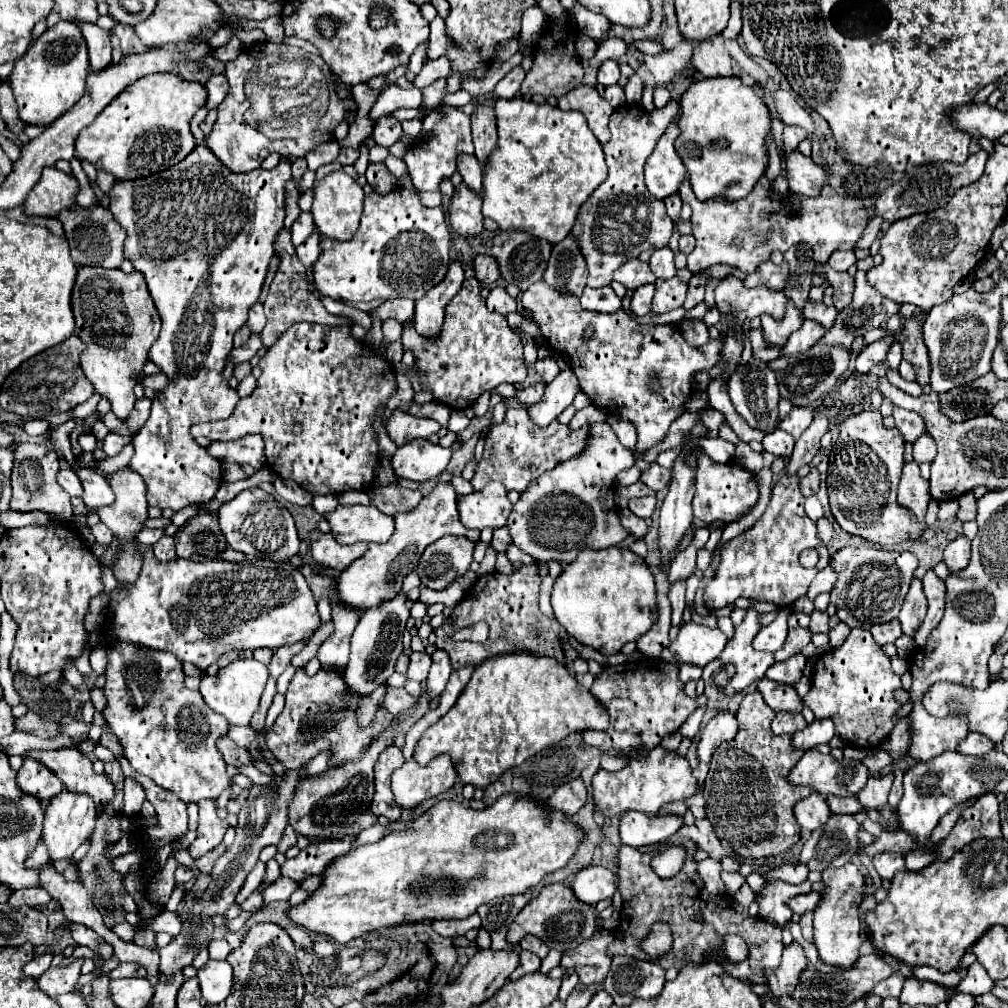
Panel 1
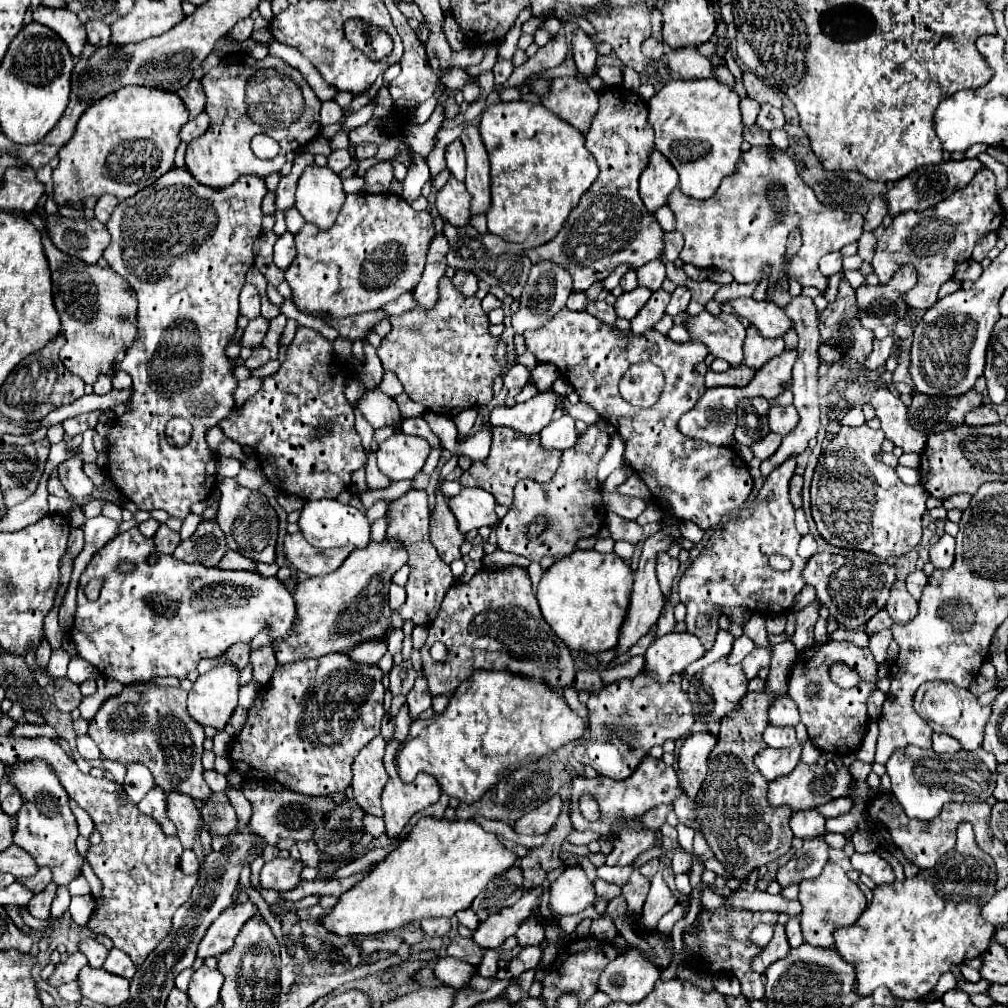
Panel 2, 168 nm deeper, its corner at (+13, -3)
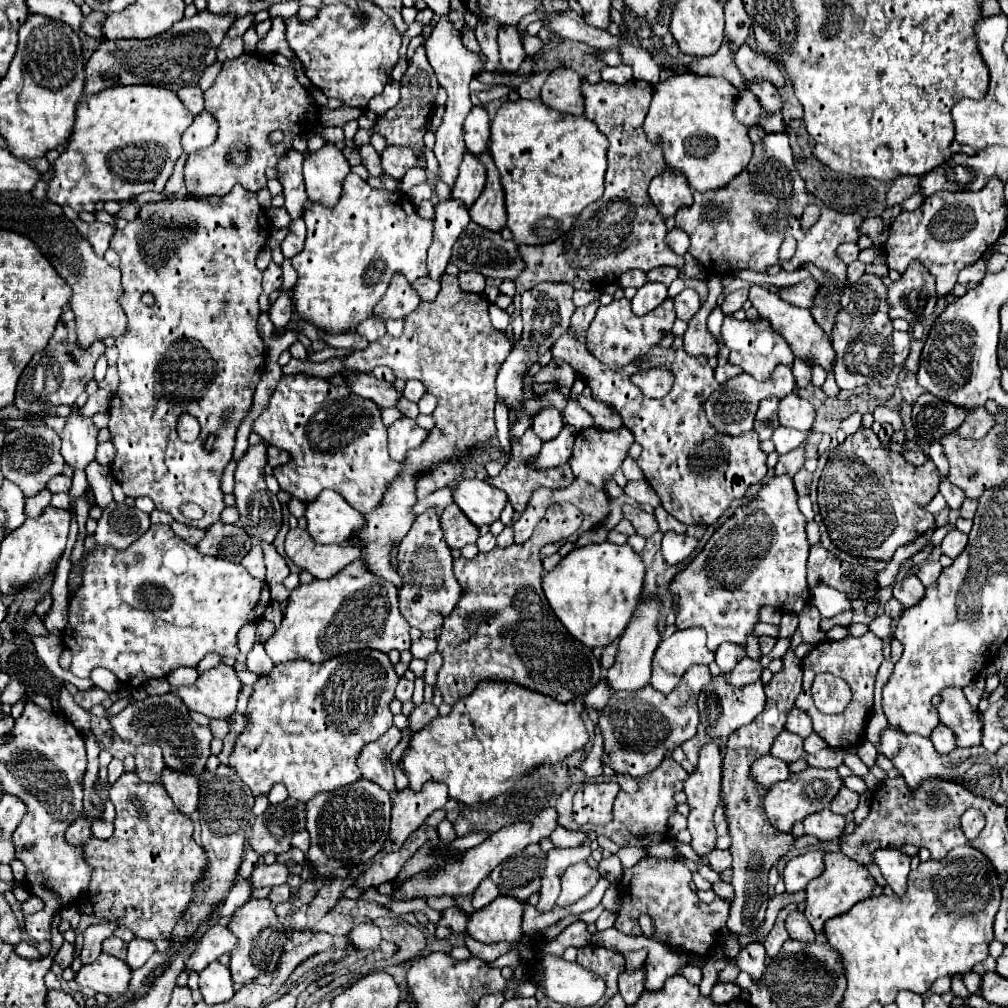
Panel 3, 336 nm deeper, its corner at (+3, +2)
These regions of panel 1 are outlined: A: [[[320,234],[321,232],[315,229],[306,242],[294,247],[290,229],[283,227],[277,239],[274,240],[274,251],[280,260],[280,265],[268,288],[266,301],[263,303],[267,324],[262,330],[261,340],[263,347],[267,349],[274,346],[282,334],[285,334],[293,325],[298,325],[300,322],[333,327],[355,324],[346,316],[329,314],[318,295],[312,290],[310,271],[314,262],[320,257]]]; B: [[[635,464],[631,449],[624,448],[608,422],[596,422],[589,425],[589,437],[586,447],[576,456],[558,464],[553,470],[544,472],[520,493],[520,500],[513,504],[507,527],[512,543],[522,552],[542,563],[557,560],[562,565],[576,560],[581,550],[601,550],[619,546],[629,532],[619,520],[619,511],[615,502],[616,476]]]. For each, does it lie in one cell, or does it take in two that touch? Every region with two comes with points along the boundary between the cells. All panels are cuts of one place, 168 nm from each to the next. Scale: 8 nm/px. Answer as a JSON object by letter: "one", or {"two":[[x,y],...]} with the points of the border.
{"A":{"two":[[295,247],[294,253],[297,259],[309,272]]},"B":"one"}

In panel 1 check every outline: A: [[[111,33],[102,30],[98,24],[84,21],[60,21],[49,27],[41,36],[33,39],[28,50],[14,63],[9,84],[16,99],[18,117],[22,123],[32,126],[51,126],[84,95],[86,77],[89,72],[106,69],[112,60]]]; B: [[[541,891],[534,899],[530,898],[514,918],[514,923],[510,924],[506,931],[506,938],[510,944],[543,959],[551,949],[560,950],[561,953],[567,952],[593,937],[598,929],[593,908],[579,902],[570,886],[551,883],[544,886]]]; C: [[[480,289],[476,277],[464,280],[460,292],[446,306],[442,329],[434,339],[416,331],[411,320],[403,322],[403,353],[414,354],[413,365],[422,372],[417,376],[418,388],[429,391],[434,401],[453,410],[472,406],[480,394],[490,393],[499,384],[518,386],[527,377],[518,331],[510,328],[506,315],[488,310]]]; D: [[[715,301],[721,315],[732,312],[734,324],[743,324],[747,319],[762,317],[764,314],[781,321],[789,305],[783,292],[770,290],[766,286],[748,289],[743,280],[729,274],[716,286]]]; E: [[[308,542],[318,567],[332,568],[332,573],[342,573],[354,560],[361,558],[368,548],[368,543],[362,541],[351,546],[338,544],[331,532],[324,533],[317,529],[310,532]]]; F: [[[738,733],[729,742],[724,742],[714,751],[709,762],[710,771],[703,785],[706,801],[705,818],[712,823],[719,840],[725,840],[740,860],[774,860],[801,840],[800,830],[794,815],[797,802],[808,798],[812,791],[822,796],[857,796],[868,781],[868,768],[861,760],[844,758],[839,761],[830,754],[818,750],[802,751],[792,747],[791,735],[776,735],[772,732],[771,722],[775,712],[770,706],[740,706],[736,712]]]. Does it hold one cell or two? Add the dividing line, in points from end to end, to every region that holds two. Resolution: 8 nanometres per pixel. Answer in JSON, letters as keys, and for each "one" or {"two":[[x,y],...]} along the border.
{"A":{"two":[[74,24],[85,40],[89,68],[91,70]]},"B":{"two":[[517,946],[527,934],[533,934],[551,948]]},"C":"one","D":"one","E":"one","F":{"two":[[804,751],[787,773],[786,779],[794,785],[807,785],[813,790]]}}

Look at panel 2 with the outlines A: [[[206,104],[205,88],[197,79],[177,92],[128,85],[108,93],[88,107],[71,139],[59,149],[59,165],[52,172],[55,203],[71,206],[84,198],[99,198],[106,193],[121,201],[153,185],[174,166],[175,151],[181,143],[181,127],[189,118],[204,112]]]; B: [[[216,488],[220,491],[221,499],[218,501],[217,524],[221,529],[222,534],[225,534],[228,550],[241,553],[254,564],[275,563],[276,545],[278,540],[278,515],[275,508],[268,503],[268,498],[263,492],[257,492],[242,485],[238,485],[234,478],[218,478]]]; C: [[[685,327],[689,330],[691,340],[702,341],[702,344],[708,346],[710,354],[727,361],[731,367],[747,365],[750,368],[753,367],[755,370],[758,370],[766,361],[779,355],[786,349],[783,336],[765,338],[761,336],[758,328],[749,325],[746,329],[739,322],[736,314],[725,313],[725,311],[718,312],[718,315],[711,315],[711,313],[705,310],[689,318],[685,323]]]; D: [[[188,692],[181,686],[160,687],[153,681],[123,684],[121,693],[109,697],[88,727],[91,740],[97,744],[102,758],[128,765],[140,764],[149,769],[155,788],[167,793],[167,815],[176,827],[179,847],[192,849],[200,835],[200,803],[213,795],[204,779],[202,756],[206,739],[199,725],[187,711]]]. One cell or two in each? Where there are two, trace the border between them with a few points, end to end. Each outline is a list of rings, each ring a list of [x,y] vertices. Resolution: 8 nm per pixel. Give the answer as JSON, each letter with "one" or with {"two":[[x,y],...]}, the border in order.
{"A":{"two":[[177,92],[176,94],[184,104],[190,117]]},"B":"one","C":{"two":[[746,329],[742,344],[742,362],[744,364]]},"D":{"two":[[167,794],[171,791],[181,792],[199,803]]}}

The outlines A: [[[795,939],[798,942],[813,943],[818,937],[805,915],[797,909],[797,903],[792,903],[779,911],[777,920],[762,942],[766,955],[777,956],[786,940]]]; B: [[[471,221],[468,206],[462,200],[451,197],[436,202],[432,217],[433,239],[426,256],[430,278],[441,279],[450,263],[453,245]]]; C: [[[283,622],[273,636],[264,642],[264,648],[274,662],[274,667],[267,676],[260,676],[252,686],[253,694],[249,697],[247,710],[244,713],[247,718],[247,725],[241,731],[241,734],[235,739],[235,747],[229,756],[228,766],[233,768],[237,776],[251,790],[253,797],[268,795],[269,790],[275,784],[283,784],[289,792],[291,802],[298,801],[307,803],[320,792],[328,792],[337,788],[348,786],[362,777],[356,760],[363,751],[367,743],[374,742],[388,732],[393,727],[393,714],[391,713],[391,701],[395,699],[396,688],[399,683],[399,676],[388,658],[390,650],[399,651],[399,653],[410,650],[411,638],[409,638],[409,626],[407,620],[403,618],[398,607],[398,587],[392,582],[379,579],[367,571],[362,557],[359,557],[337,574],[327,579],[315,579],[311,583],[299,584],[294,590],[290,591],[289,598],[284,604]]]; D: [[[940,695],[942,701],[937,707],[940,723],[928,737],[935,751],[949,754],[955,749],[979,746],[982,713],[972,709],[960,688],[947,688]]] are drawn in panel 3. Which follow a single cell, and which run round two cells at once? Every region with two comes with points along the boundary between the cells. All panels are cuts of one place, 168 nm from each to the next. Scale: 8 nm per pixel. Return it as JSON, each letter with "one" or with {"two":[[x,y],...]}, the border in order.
{"A":{"two":[[797,911],[793,911],[784,920],[784,927],[790,938]]},"B":"one","C":{"two":[[387,653],[378,649],[363,648],[335,655],[322,662],[295,659],[274,665]]},"D":{"two":[[940,723],[943,723],[952,731],[957,748]]}}

